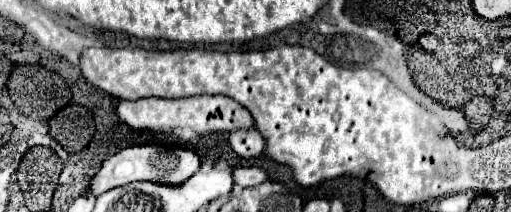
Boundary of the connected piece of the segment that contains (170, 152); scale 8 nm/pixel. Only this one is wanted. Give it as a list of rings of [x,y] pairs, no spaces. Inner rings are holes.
[[[155,144],[129,146],[103,162],[101,170],[91,178],[91,192],[95,196],[99,196],[111,188],[117,188],[117,186],[123,186],[129,182],[137,182],[137,180],[151,180],[151,182],[159,182],[159,184],[181,184],[183,180],[187,180],[187,176],[191,176],[197,170],[199,170],[199,158],[191,150],[183,150],[177,146],[167,148],[167,146],[155,146]]]

